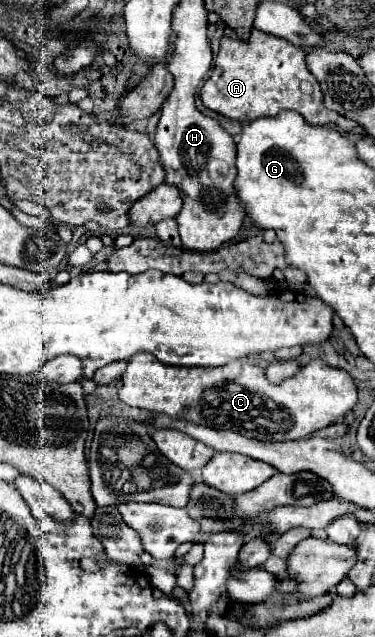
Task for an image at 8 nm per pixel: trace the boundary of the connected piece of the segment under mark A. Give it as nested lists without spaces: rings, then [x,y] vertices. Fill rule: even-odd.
[[[255,28],[251,30],[249,40],[237,40],[237,38],[233,40],[229,36],[221,38],[221,48],[219,48],[219,54],[215,58],[213,72],[201,88],[201,100],[213,112],[219,112],[227,118],[241,120],[241,122],[255,120],[259,116],[273,116],[273,114],[279,114],[281,110],[295,110],[311,126],[325,126],[331,122],[339,124],[343,130],[353,130],[358,126],[355,121],[341,118],[337,112],[327,110],[323,106],[323,92],[321,92],[317,80],[313,78],[313,74],[305,66],[305,50],[303,48],[297,48],[291,42],[285,42],[277,36],[265,34],[261,30],[255,30]]]

